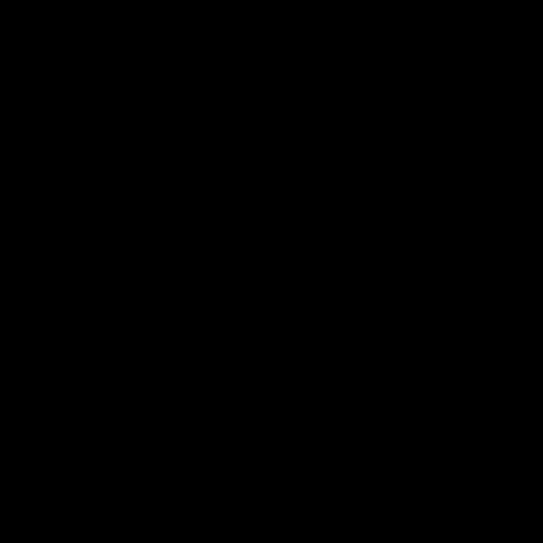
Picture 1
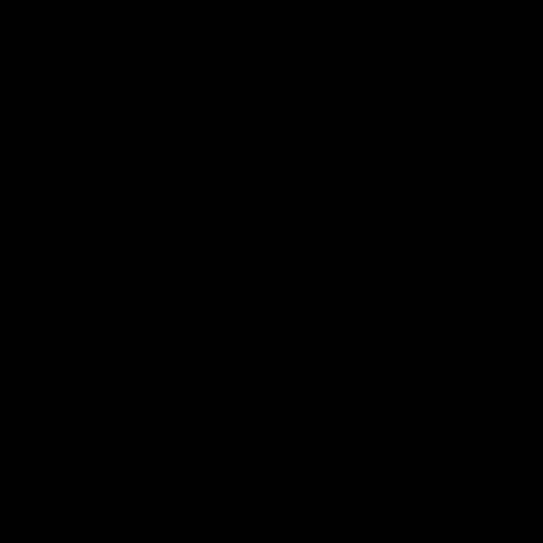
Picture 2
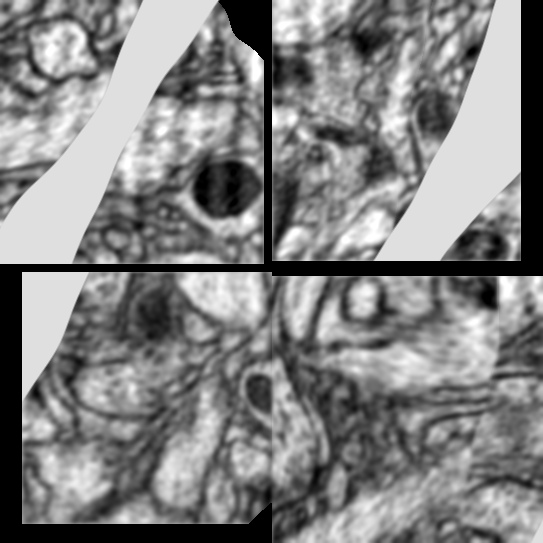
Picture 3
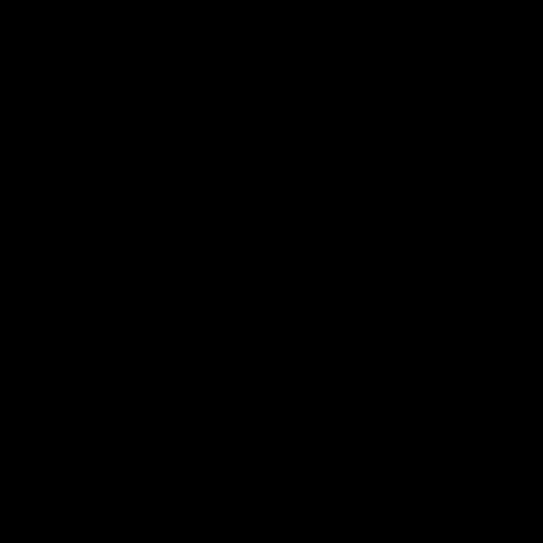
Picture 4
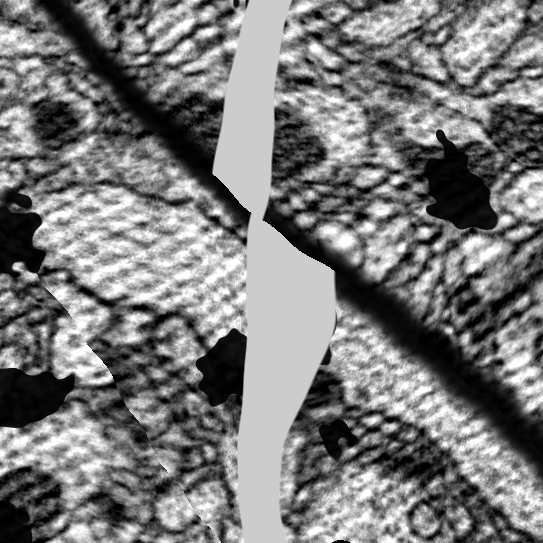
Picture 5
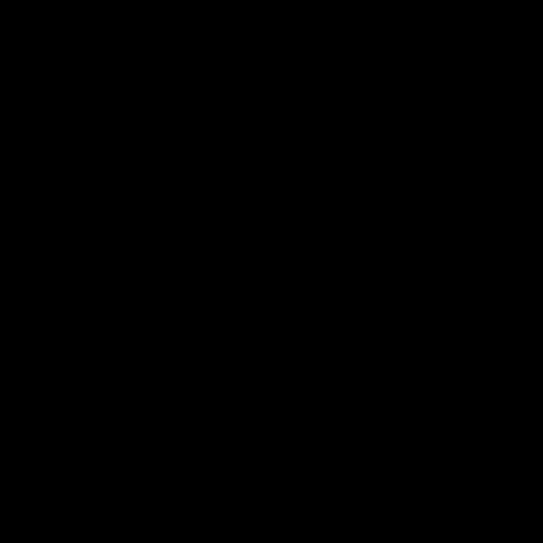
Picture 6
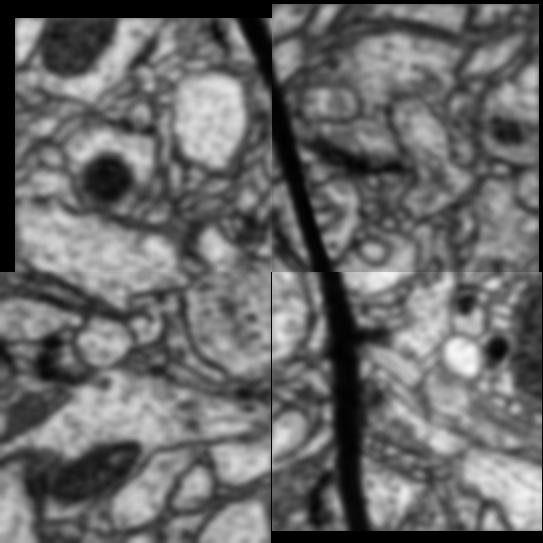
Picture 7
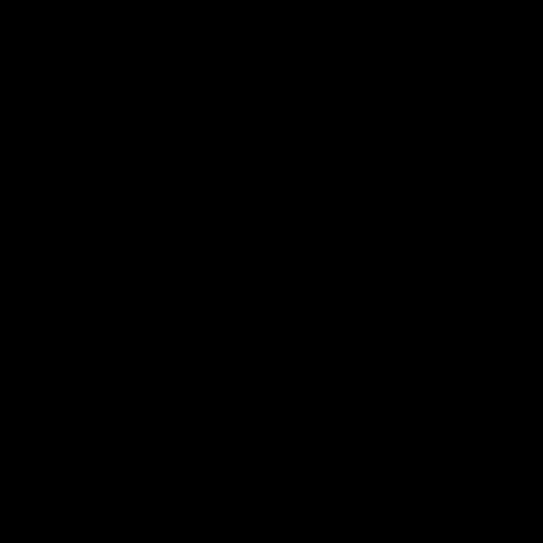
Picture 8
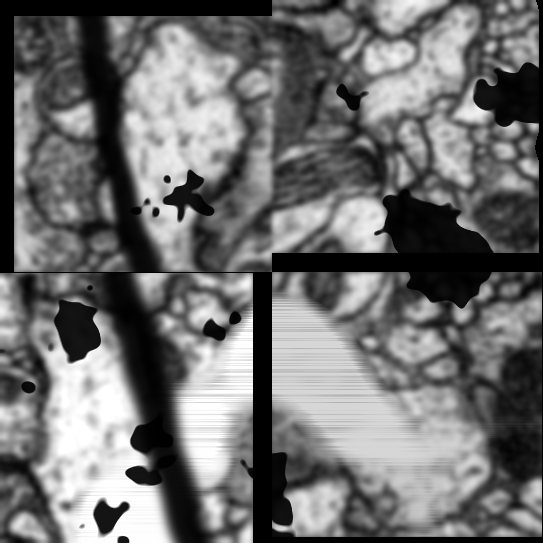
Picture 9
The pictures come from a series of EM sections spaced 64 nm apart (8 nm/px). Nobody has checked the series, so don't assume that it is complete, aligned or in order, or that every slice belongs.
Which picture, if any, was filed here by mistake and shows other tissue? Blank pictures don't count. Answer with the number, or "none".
9

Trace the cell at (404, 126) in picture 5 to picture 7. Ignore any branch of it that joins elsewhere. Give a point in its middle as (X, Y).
(422, 135)

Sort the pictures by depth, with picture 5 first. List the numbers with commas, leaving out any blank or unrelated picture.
5, 3, 7

